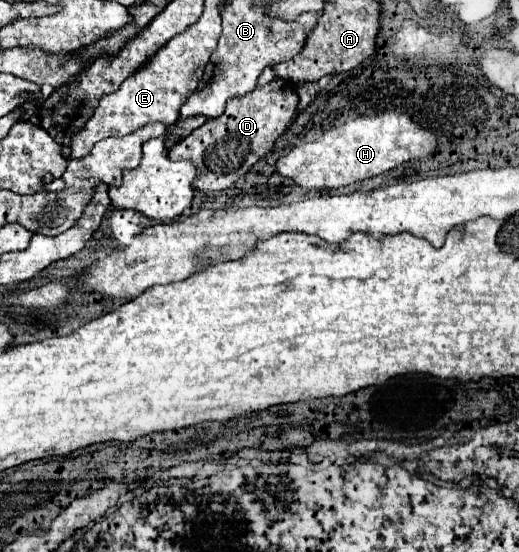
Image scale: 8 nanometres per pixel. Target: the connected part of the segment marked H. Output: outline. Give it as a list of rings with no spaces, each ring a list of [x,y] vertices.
[[[382,112],[374,118],[356,118],[340,128],[328,130],[320,140],[294,146],[276,164],[278,172],[292,178],[306,190],[340,188],[396,168],[412,158],[424,158],[436,148],[432,132],[420,128],[402,112]]]

